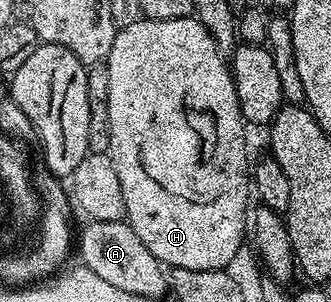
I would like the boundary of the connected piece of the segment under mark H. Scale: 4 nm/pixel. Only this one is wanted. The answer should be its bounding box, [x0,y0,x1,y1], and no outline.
[106,18,249,270]

